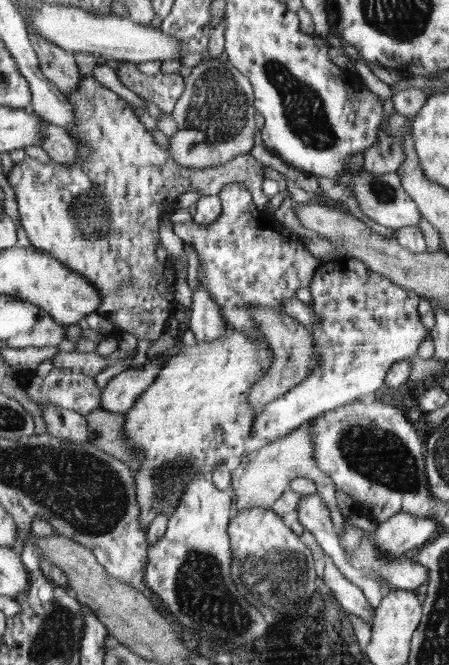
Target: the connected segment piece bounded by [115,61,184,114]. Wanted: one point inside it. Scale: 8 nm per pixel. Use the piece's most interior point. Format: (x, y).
(164, 90)

